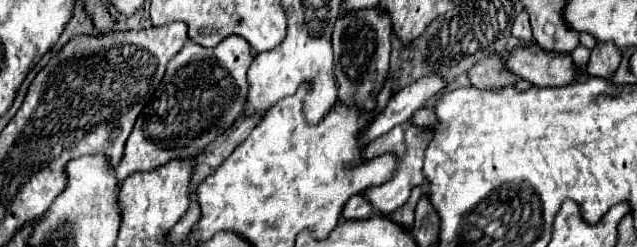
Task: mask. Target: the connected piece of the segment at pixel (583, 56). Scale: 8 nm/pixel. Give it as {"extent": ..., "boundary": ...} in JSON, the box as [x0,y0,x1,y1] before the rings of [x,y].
{"extent":[571,47,589,71],"boundary":[[[577,47],[573,53],[571,53],[571,57],[573,57],[573,65],[581,71],[581,69],[585,69],[585,63],[589,61],[589,49],[585,49],[585,47]]]}

